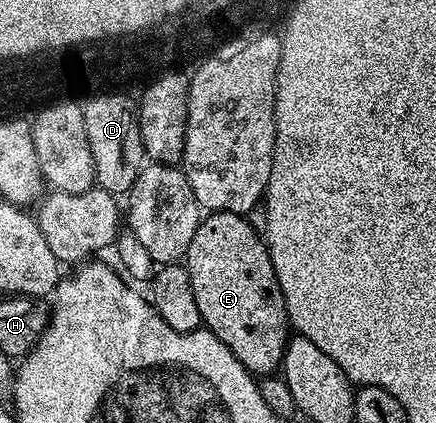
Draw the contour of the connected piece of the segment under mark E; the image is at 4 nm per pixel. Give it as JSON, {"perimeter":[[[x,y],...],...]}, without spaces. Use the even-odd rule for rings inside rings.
{"perimeter":[[[209,212],[202,217],[191,248],[187,248],[183,265],[191,276],[191,288],[195,292],[195,304],[199,304],[199,316],[204,329],[211,331],[254,376],[273,376],[282,369],[285,361],[285,345],[291,337],[289,317],[285,311],[283,292],[275,276],[268,245],[248,217],[231,212]]]}

